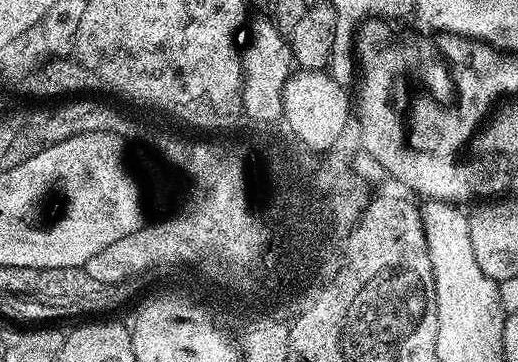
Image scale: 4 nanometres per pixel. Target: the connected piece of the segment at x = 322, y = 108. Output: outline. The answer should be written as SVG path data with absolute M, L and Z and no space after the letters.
M303 69L287 79L284 91L284 107L292 136L302 146L316 151L328 151L349 127L349 93L320 69Z

